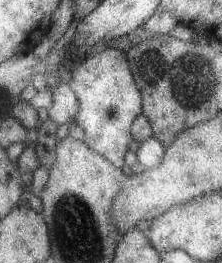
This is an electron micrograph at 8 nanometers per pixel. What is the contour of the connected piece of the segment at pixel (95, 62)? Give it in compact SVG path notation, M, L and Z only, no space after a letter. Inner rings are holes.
M107 47L86 57L75 69L69 87L76 95L79 111L74 120L86 133L83 140L94 152L122 168L132 140L131 124L141 113L142 95L133 77L128 57L121 49Z

